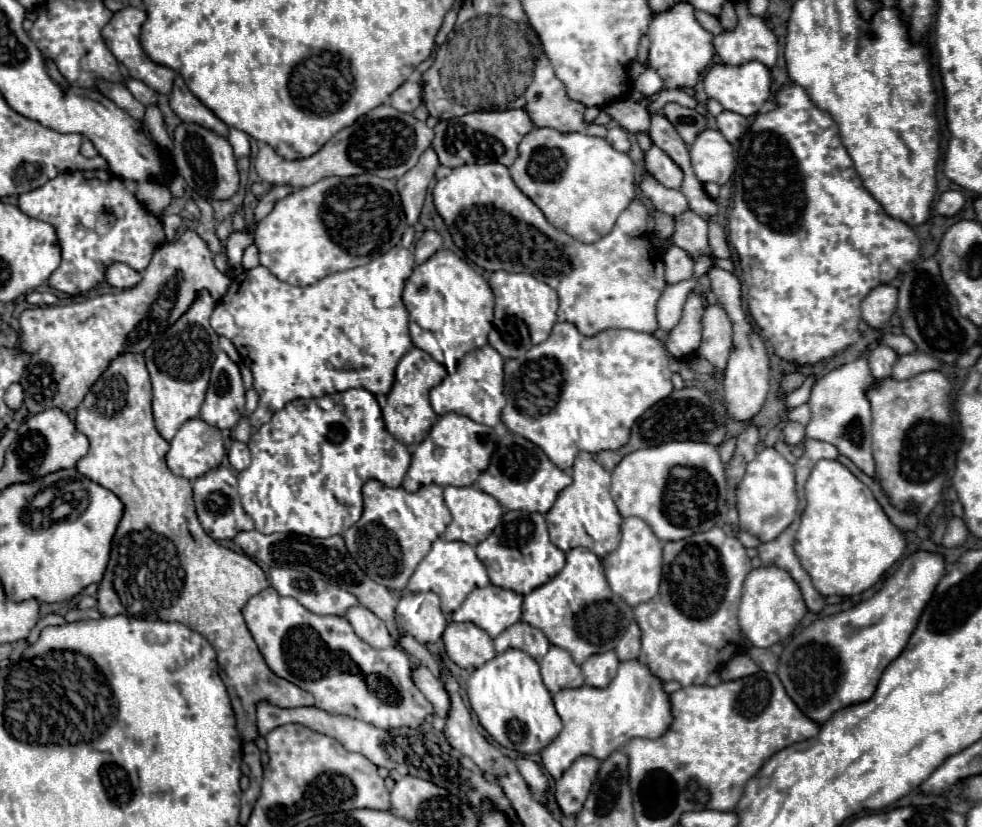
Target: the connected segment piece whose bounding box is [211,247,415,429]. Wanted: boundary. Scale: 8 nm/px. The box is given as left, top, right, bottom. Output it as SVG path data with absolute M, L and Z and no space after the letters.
M393 247L363 267L333 273L309 287L293 287L283 283L275 279L275 275L271 275L271 271L267 271L263 265L249 269L247 279L245 273L237 277L229 291L217 301L217 307L211 315L211 327L217 331L217 335L229 337L233 341L239 355L243 357L243 363L253 373L253 387L259 393L259 405L251 415L251 425L255 429L261 427L289 401L303 395L321 397L353 387L363 387L373 395L387 395L395 379L397 361L413 347L407 329L409 313L401 301L403 285L409 279L413 267L413 253L403 247Z

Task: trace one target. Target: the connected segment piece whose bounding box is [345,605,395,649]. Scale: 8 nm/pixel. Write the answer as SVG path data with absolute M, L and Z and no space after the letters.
M363 605L359 607L351 607L345 615L345 619L351 623L351 627L355 629L355 633L365 641L369 643L371 647L375 649L385 649L385 647L391 647L395 645L395 641L391 639L391 633L387 631L385 623L373 615L371 611L367 611Z

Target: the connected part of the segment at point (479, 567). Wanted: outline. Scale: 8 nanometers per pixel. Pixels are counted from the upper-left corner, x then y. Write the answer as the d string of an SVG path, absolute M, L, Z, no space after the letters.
M437 539L427 553L427 557L419 563L415 573L407 581L407 591L419 593L419 591L435 591L439 599L443 599L443 613L453 613L461 607L465 597L475 587L489 585L489 575L483 567L483 563L477 559L473 547L467 547L467 543L451 543L445 539Z

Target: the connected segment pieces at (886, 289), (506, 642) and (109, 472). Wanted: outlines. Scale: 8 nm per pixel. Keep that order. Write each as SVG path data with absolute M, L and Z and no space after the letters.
M887 283L871 289L871 293L861 301L863 321L875 329L885 327L895 309L897 309L897 289Z
M519 621L519 623L507 627L499 637L495 637L497 653L503 653L509 647L521 649L527 655L531 655L535 661L541 661L549 649L549 641L543 635L543 631L531 627L529 623Z
M123 353L111 361L105 373L89 389L83 403L77 407L75 427L89 439L89 453L79 459L77 471L113 491L125 505L123 519L113 537L111 559L95 595L97 611L101 615L127 615L147 621L177 621L201 633L213 645L213 649L217 649L217 663L223 671L223 681L227 683L227 691L231 695L237 729L243 743L257 739L255 705L259 701L267 701L275 707L311 707L315 703L311 693L271 673L243 621L243 605L253 595L269 587L263 569L247 555L221 547L203 531L193 505L191 481L173 475L165 463L169 443L157 433L153 423L151 381L143 353Z

